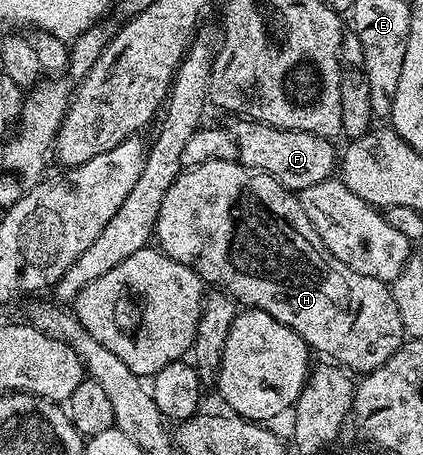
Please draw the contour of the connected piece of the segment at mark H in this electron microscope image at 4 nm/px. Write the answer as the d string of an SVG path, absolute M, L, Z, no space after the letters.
M239 161L203 162L200 166L188 168L181 172L174 180L172 187L165 192L165 200L162 201L161 212L154 229L154 238L159 249L174 260L186 264L205 283L225 290L231 298L236 299L241 307L261 310L270 316L274 316L274 320L286 324L291 330L298 332L300 339L315 353L317 350L318 353L325 354L328 357L325 359L335 359L343 369L349 372L357 370L357 375L360 376L369 374L371 370L376 370L382 364L389 362L406 341L402 316L398 314L398 304L394 304L394 296L389 283L379 282L370 276L362 276L358 272L354 272L354 268L342 264L342 260L335 258L326 248L326 244L322 244L322 236L318 236L314 224L310 224L310 216L306 216L299 197L293 191L281 184L272 175L253 172L241 166Z

